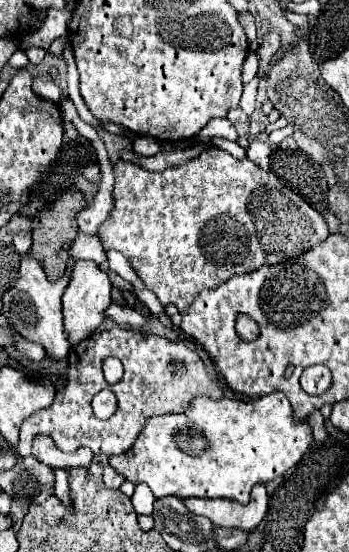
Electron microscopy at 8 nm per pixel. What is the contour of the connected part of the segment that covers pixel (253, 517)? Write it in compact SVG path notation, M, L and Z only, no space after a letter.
M255 485L251 491L251 503L239 505L229 499L183 499L185 507L195 513L211 519L217 527L239 527L239 529L255 529L267 511L267 491L265 485Z

